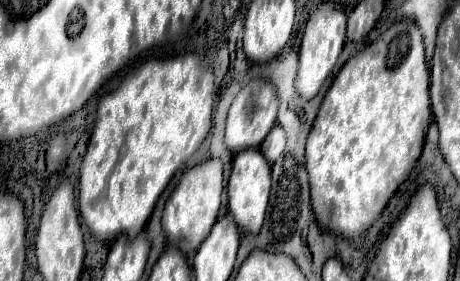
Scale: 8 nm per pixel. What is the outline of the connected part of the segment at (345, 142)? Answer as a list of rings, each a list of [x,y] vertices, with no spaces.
[[[401,20],[397,24],[393,24],[385,34],[381,34],[371,46],[367,46],[363,52],[359,52],[357,56],[353,56],[351,60],[345,62],[345,66],[341,68],[341,72],[337,74],[337,78],[333,80],[329,92],[323,98],[323,104],[319,108],[319,114],[315,118],[315,124],[309,132],[307,138],[307,174],[309,174],[309,190],[311,190],[311,208],[313,214],[317,218],[317,224],[323,230],[331,230],[339,236],[347,236],[355,246],[359,246],[367,234],[367,230],[373,226],[373,222],[381,216],[383,208],[387,206],[387,202],[393,198],[393,194],[397,192],[397,188],[409,178],[409,174],[413,172],[421,150],[423,150],[423,142],[425,142],[425,132],[429,128],[431,122],[431,100],[429,100],[429,68],[427,68],[427,60],[425,60],[425,48],[423,48],[423,38],[421,32],[417,28],[415,22],[409,20]]]

